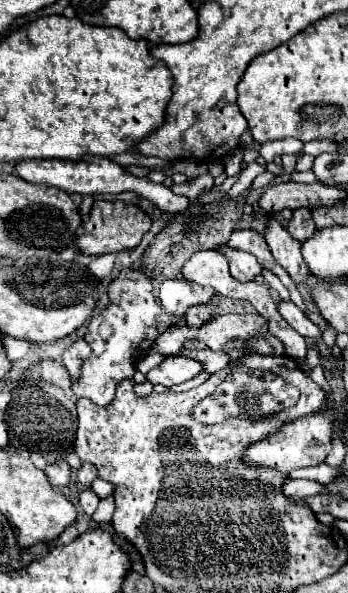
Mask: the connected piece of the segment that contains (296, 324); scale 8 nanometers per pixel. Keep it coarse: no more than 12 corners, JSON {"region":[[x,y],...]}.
{"region":[[280,300],[278,314],[304,338],[318,338],[320,328],[292,302]]}

